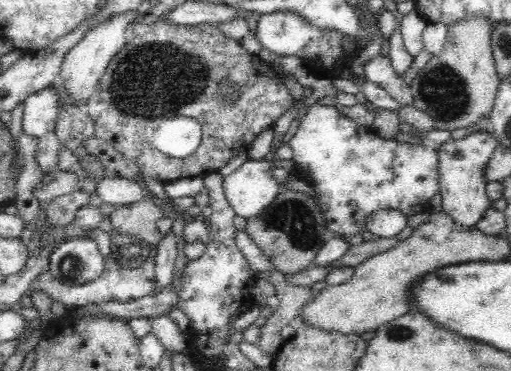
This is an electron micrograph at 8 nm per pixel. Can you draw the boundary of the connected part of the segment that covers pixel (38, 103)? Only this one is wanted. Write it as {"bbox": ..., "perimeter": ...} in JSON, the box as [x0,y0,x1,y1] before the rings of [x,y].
{"bbox":[21,87,69,139],"perimeter":[[[60,87],[61,91],[57,94],[53,88],[43,88],[30,95],[24,101],[24,110],[21,115],[21,133],[31,136],[31,138],[39,139],[43,135],[54,131],[55,121],[57,121],[57,107],[59,107],[59,97],[62,101],[69,101],[69,94],[65,92],[65,88]]]}

